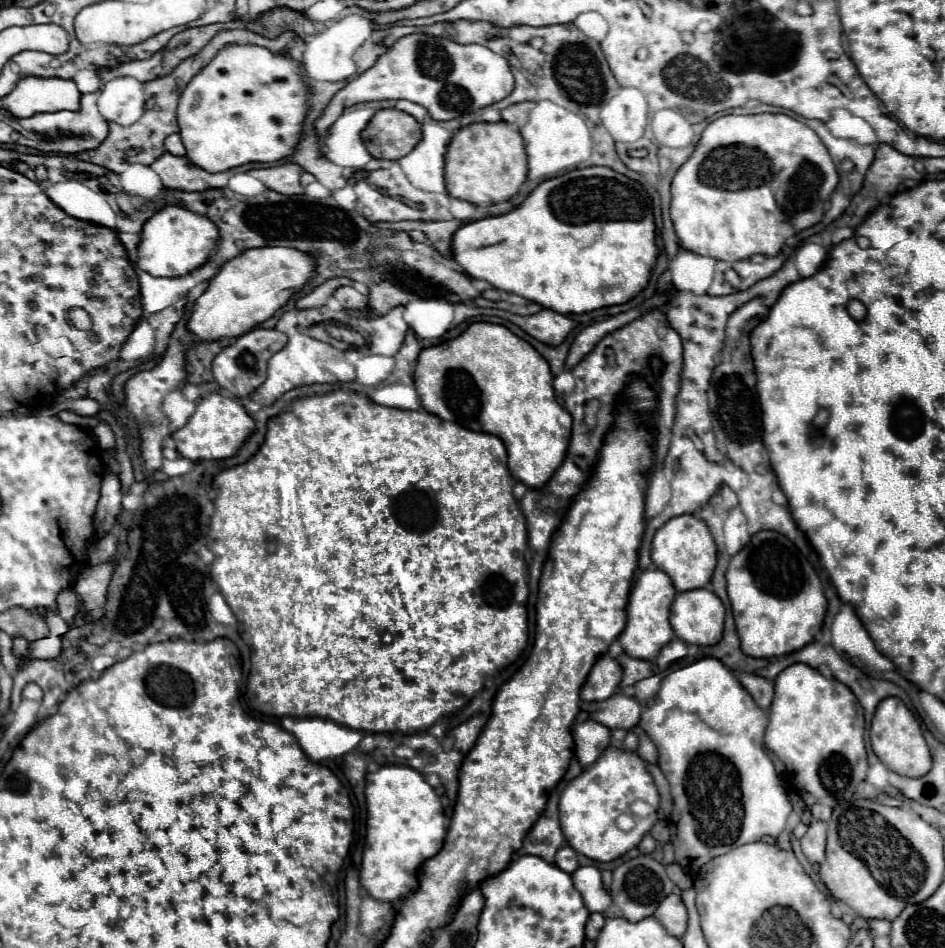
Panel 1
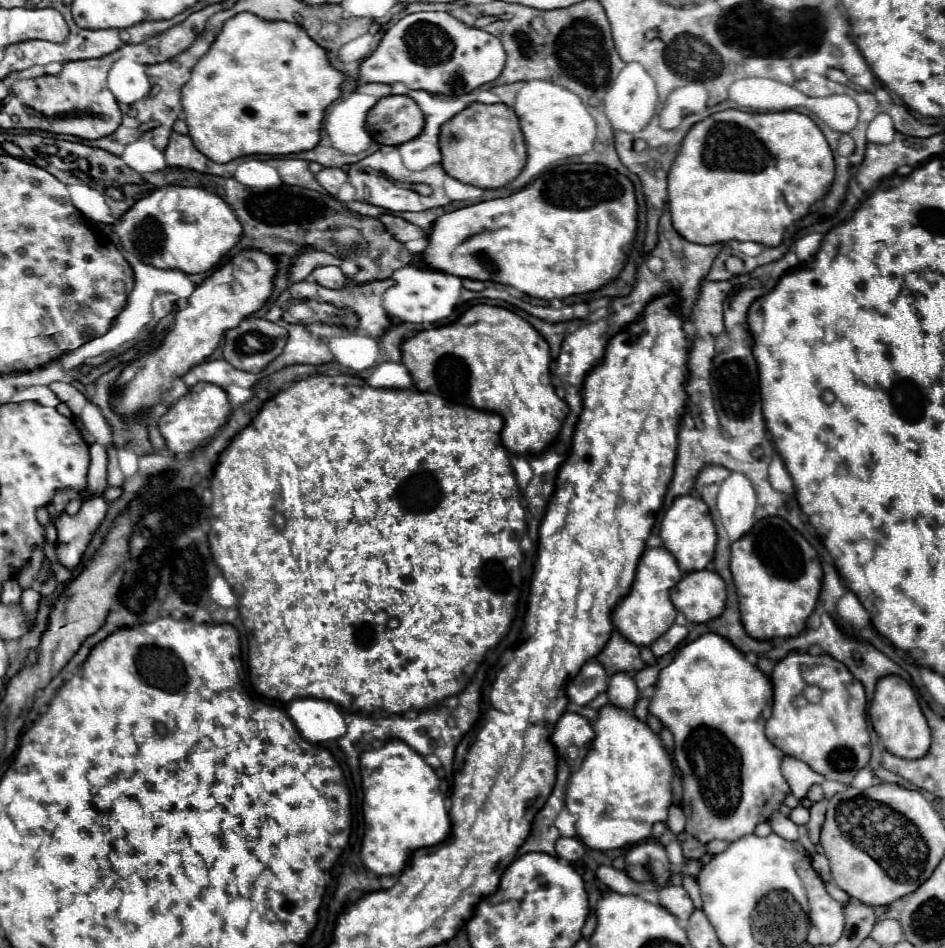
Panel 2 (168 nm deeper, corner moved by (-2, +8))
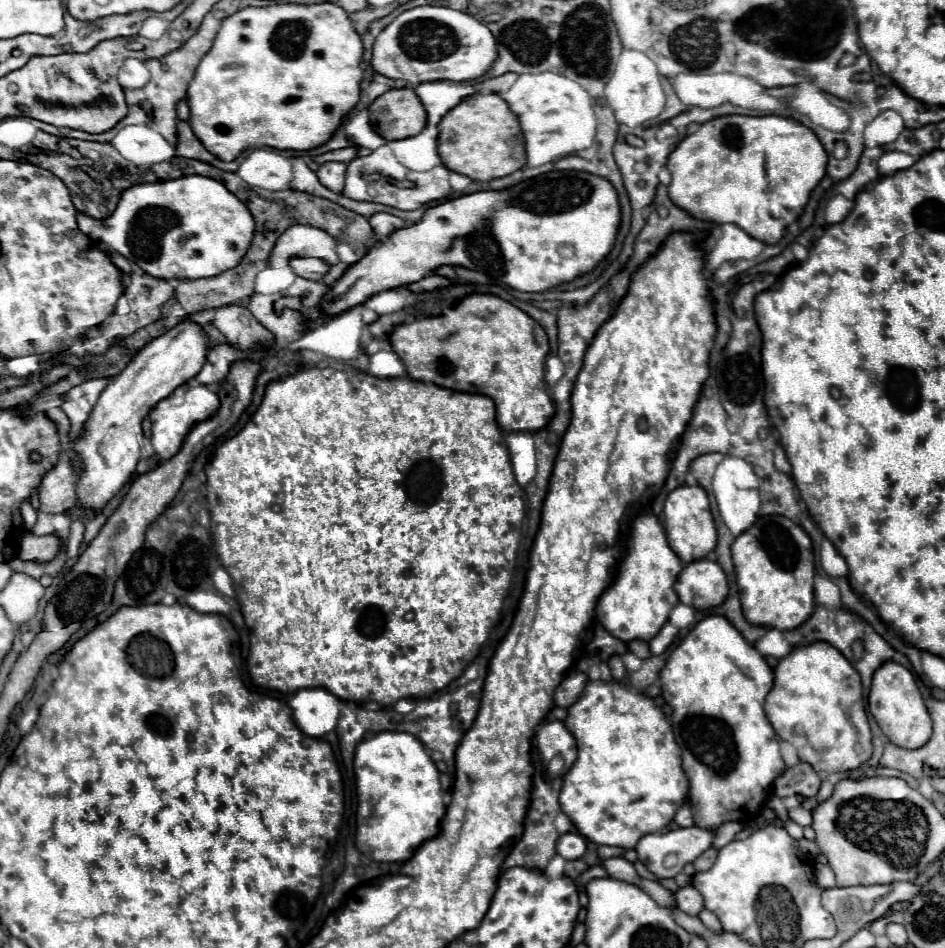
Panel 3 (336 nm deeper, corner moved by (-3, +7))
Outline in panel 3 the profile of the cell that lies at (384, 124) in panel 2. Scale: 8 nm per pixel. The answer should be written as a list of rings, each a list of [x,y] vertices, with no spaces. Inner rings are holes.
[[[412,88],[388,90],[368,108],[370,124],[384,140],[404,140],[426,126],[426,110]]]

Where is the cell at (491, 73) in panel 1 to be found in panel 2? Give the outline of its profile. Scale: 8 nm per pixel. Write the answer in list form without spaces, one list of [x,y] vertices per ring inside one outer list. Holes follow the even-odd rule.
[[[421,11],[401,17],[389,31],[385,31],[379,47],[361,63],[361,83],[401,81],[409,89],[427,89],[441,95],[463,95],[491,83],[499,77],[505,65],[501,41],[477,27],[457,21],[445,11]]]

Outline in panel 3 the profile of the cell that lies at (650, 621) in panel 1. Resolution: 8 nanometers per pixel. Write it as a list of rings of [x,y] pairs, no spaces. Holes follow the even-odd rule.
[[[648,512],[634,518],[628,538],[628,550],[624,560],[620,562],[616,582],[600,596],[596,604],[596,616],[600,624],[622,642],[650,642],[668,622],[672,608],[680,604],[672,588],[680,570],[682,562],[668,546],[664,526],[660,524],[660,520]]]

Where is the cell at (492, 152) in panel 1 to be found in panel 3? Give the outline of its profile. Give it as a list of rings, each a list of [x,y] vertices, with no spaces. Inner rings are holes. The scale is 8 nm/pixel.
[[[474,94],[464,98],[442,118],[438,130],[438,154],[442,164],[472,180],[488,182],[504,178],[526,164],[520,122],[498,94]]]

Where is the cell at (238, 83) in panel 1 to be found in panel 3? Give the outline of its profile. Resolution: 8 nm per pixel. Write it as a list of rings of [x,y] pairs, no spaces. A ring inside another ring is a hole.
[[[276,4],[276,6],[266,6],[266,8],[244,8],[238,10],[236,14],[228,16],[222,20],[222,26],[216,34],[216,40],[210,48],[210,52],[200,60],[196,74],[188,86],[188,96],[186,102],[190,106],[190,126],[200,138],[200,142],[206,146],[210,154],[224,162],[232,162],[240,156],[240,152],[252,150],[252,148],[276,148],[276,150],[312,150],[322,146],[324,142],[330,140],[334,130],[340,126],[342,116],[348,114],[358,98],[360,98],[360,80],[362,80],[362,40],[356,34],[356,30],[350,24],[348,14],[336,6],[336,4],[314,4],[314,6],[296,6],[296,4]]]

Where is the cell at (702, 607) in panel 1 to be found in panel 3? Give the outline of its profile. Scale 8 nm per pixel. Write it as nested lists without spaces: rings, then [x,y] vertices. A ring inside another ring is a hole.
[[[696,560],[680,572],[676,580],[676,594],[686,606],[696,610],[710,610],[726,600],[728,582],[716,562]]]

